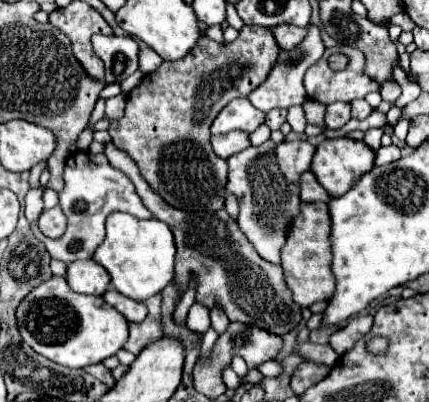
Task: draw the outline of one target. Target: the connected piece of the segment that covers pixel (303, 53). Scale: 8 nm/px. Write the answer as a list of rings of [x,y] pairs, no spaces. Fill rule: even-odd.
[[[309,23],[309,25],[307,25],[307,35],[305,35],[305,39],[303,39],[295,49],[279,51],[277,61],[275,61],[275,65],[271,67],[267,79],[265,79],[255,91],[249,93],[249,101],[251,101],[257,109],[261,109],[261,111],[265,111],[265,113],[271,111],[271,109],[275,109],[275,107],[285,107],[285,109],[289,109],[289,107],[293,107],[293,105],[303,105],[303,103],[307,101],[307,91],[305,91],[305,87],[303,87],[303,75],[305,75],[305,71],[307,71],[311,65],[315,65],[315,63],[319,61],[319,57],[323,55],[323,51],[325,51],[325,45],[323,45],[323,41],[321,41],[319,27],[317,27],[315,23]]]

